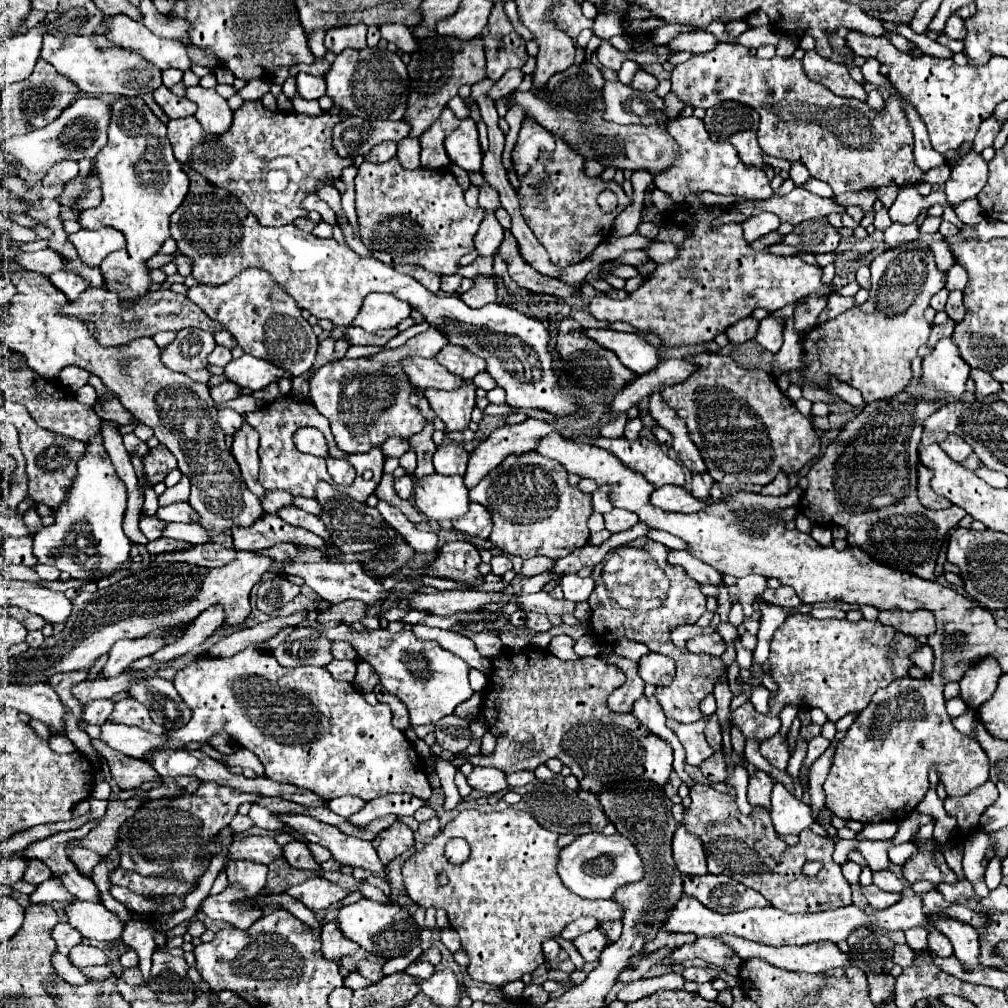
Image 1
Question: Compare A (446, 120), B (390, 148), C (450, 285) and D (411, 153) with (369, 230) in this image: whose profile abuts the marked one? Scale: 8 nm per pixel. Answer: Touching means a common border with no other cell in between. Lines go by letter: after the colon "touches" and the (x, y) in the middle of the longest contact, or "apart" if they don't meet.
A: touches (434, 168)
B: touches (380, 162)
C: touches (448, 274)
D: touches (405, 167)

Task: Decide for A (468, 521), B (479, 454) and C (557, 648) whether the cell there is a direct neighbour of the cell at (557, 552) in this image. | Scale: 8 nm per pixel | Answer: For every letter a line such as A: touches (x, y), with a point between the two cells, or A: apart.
A: touches (488, 511)
B: touches (499, 465)
C: apart

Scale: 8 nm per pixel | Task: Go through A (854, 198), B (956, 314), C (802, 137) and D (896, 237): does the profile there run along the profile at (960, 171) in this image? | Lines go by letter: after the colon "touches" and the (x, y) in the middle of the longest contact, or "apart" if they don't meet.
A: apart
B: apart
C: touches (949, 177)
D: apart

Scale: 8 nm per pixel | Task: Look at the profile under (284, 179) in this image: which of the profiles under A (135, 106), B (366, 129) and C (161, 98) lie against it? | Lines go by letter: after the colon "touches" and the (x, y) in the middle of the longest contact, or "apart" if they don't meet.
A: touches (172, 147)
B: touches (332, 138)
C: touches (182, 117)

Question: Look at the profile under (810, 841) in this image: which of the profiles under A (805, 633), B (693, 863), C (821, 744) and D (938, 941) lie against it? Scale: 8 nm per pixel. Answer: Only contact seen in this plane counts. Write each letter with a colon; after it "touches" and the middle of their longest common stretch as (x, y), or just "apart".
A: apart
B: touches (700, 841)
C: apart
D: apart

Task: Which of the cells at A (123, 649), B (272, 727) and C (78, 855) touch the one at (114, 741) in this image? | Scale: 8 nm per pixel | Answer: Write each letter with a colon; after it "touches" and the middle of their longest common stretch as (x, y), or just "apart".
A: apart
B: touches (154, 747)
C: apart

